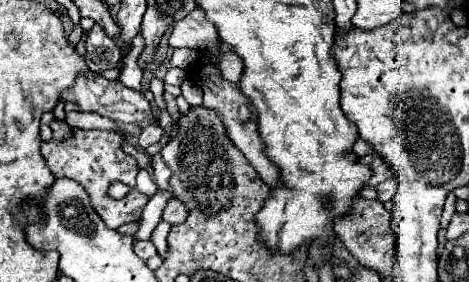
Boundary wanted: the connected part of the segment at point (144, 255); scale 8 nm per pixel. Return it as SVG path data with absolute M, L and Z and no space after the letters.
M136 241L134 243L134 253L140 257L140 259L150 259L156 255L156 247L152 241Z

